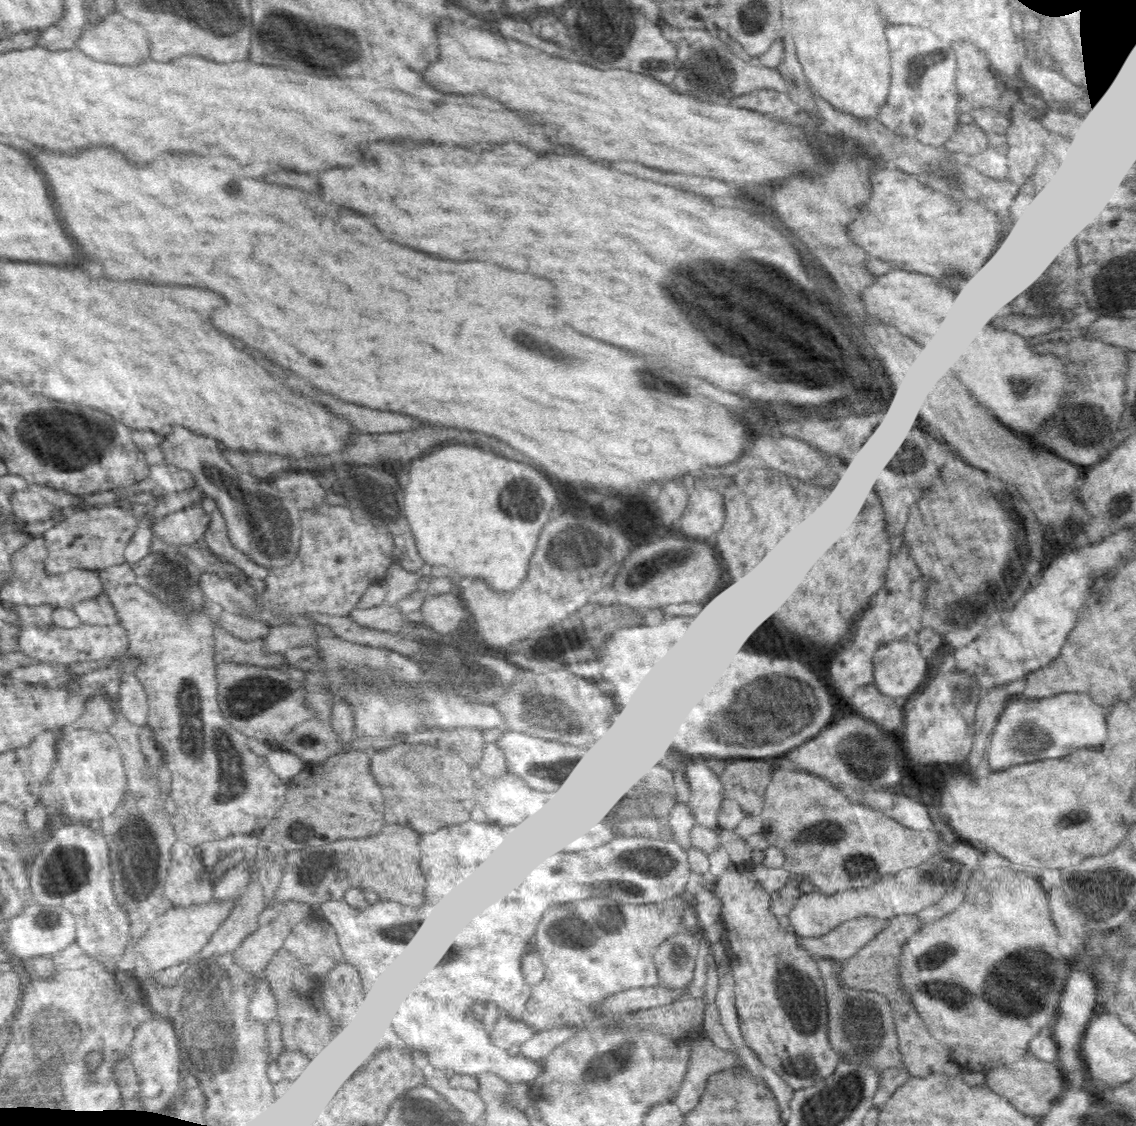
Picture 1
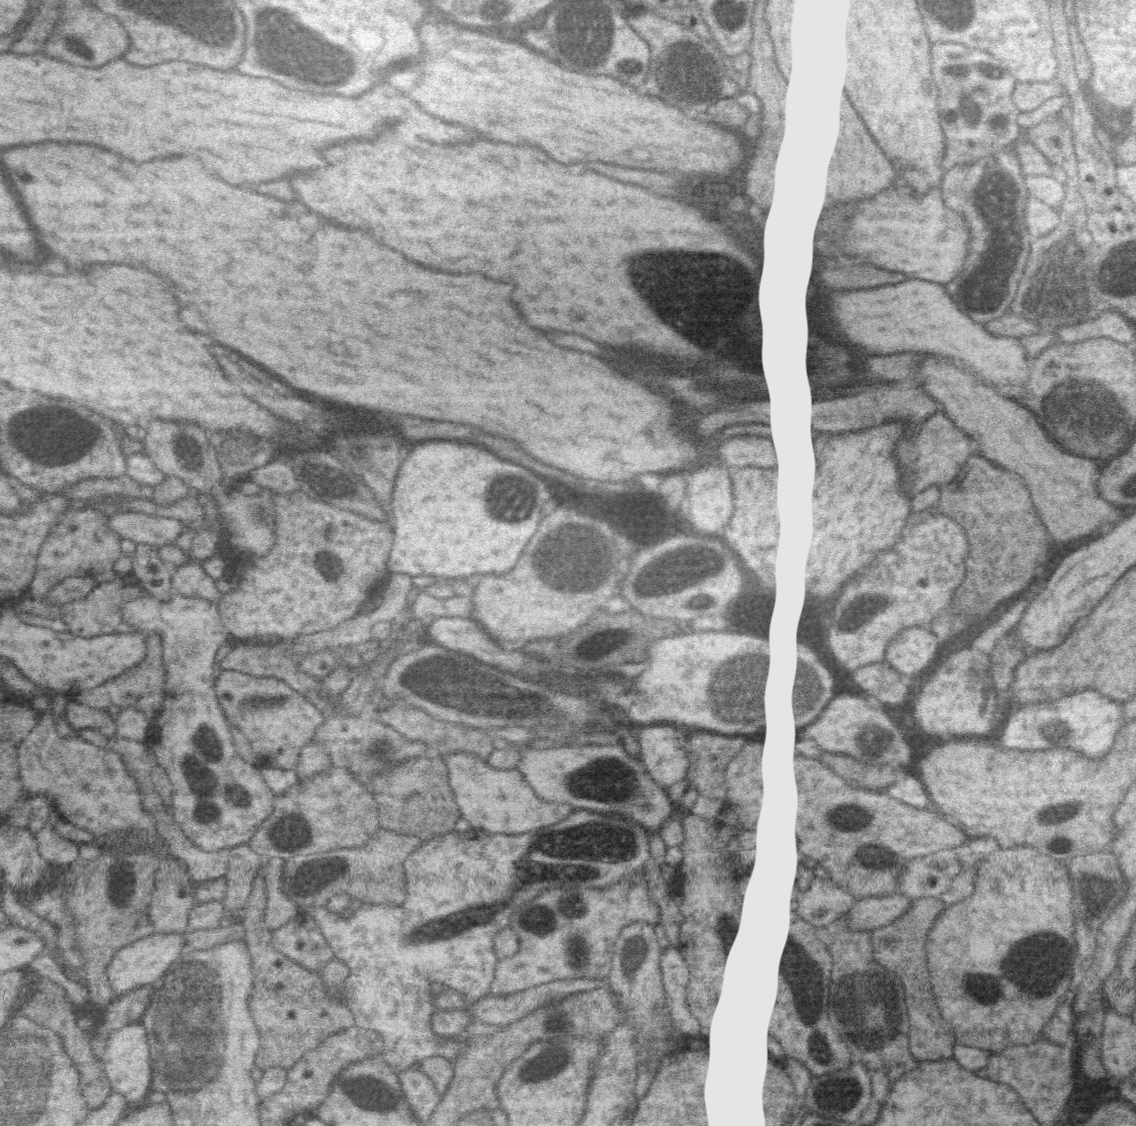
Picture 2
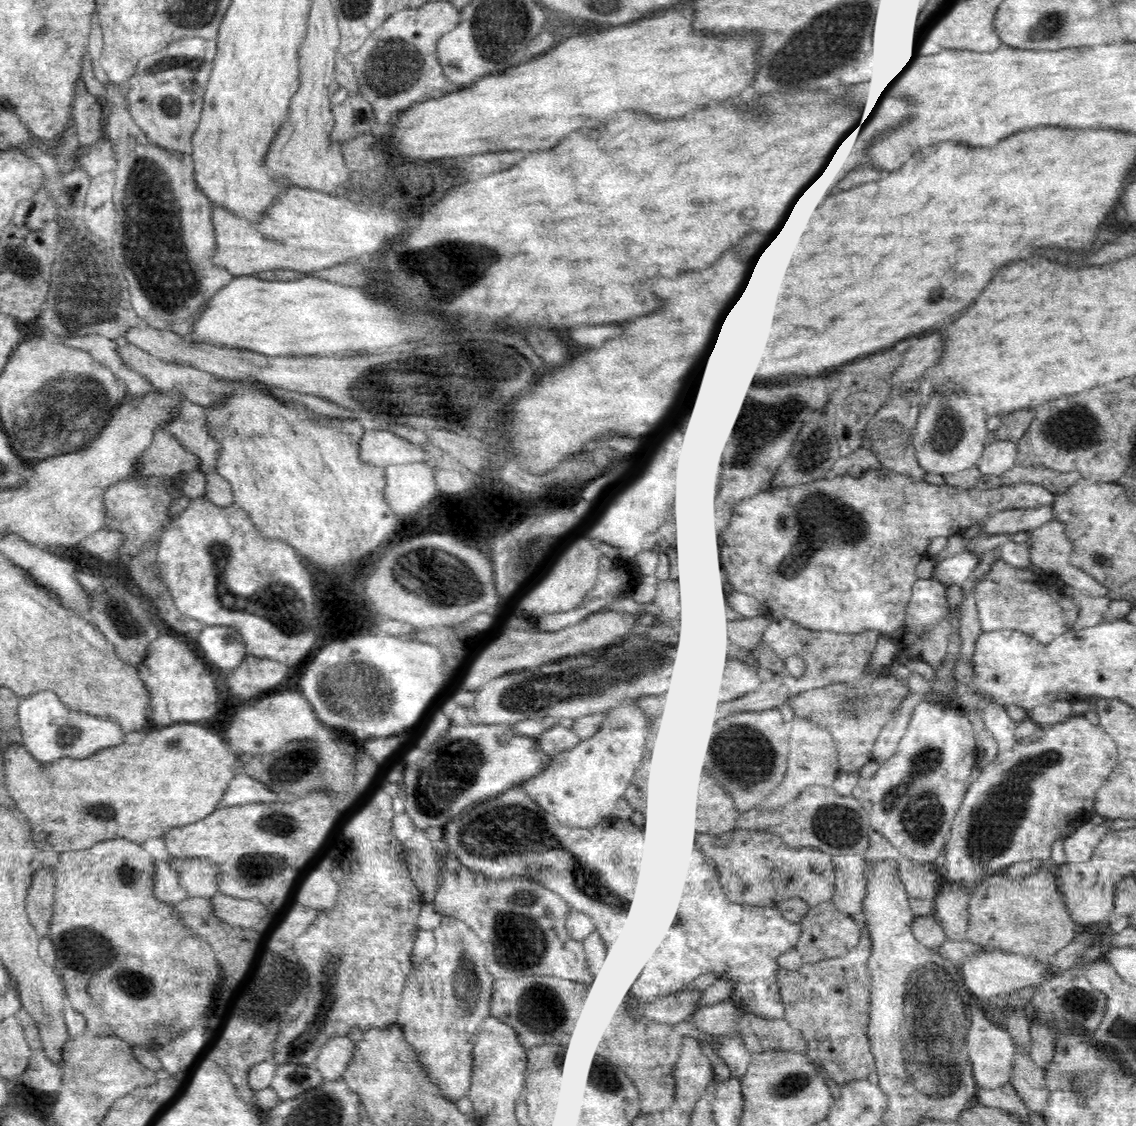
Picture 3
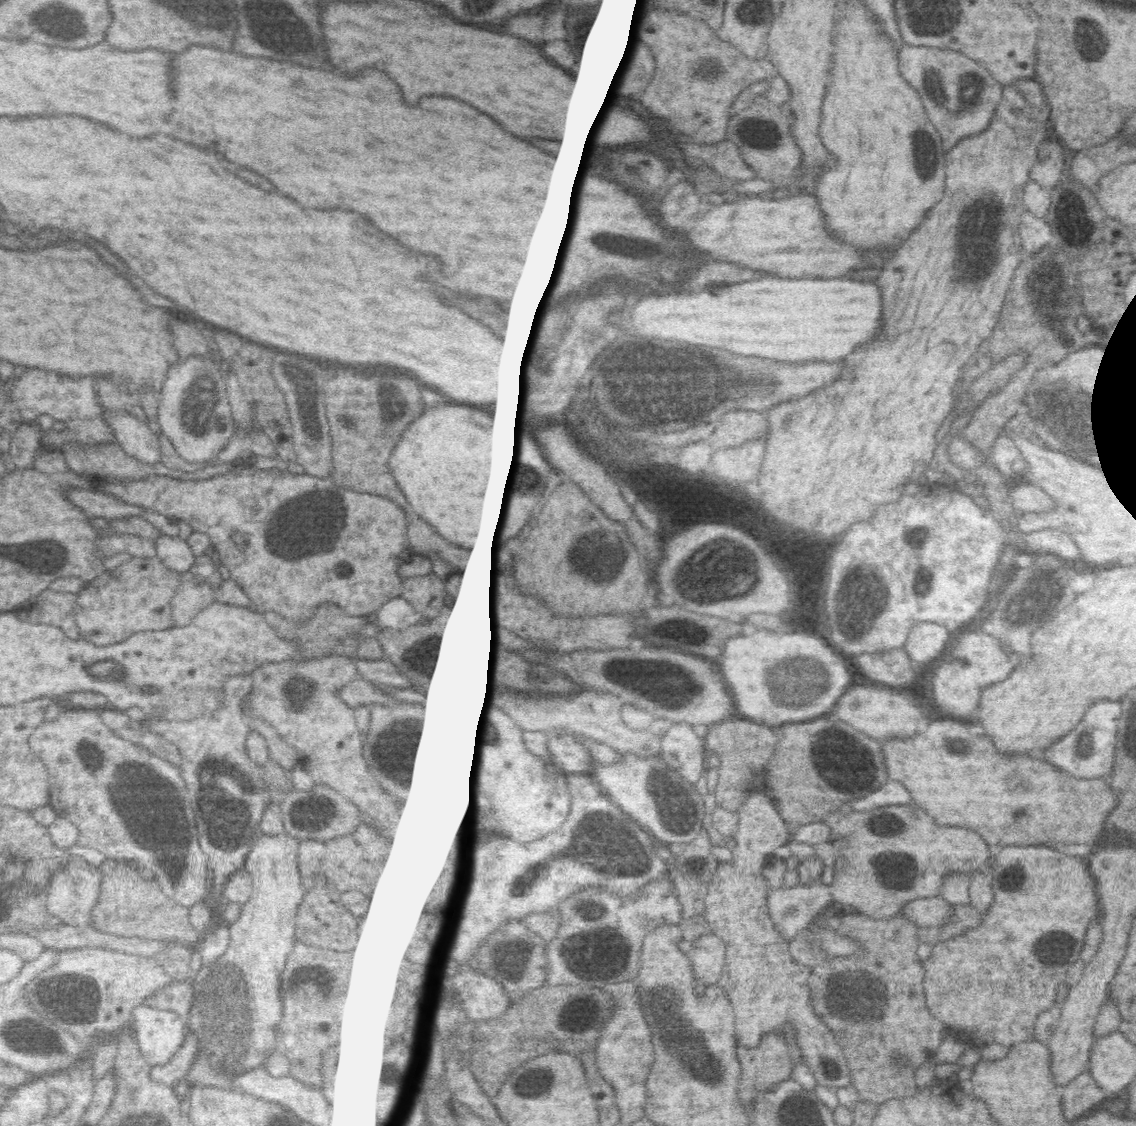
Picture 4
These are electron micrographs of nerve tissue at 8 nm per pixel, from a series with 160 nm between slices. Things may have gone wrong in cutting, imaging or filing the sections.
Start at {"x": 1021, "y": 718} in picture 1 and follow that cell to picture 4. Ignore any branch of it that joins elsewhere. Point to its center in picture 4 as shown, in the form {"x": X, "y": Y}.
{"x": 1090, "y": 752}

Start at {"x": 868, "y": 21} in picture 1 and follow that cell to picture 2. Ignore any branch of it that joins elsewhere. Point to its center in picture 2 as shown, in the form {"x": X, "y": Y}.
{"x": 870, "y": 17}

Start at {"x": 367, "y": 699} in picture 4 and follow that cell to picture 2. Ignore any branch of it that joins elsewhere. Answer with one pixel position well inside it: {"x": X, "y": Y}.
{"x": 279, "y": 722}

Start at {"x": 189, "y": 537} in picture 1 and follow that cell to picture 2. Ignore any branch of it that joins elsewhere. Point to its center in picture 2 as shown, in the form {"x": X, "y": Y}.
{"x": 153, "y": 531}

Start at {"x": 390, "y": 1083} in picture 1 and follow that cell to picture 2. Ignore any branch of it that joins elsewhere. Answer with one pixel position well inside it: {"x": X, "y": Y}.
{"x": 309, "y": 1080}

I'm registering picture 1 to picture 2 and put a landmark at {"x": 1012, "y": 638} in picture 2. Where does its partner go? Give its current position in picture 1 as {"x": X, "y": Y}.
{"x": 1004, "y": 645}

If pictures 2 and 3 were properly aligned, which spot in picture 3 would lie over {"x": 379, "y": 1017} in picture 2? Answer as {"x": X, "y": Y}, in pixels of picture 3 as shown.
{"x": 753, "y": 1022}

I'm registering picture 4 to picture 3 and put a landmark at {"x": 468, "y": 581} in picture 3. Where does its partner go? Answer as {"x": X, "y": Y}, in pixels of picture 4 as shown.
{"x": 678, "y": 574}

